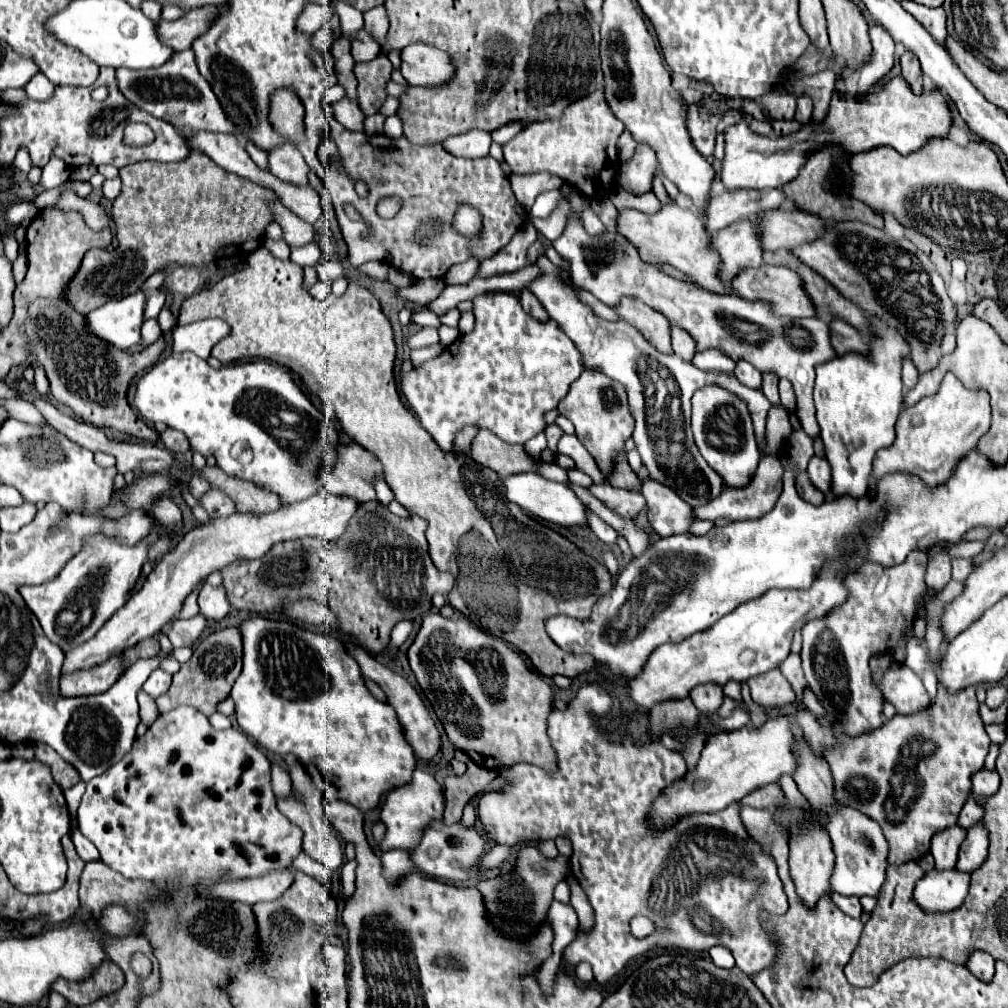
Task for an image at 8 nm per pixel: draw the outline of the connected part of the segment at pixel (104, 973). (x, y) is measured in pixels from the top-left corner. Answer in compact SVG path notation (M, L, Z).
M105 961L105 965L97 967L91 973L89 981L57 979L53 983L53 991L75 1005L89 1005L109 993L115 993L115 989L121 989L123 983L125 977L121 969L113 961Z

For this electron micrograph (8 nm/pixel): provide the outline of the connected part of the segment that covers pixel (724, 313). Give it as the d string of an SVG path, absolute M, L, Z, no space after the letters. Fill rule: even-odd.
M576 189L568 198L573 215L567 221L563 235L555 241L555 251L569 261L569 277L575 287L581 287L601 299L605 305L613 307L615 301L627 295L635 295L643 303L649 303L653 309L663 313L671 325L685 329L697 345L697 351L719 349L733 361L745 359L761 373L773 373L779 379L789 379L793 383L799 407L797 417L803 431L815 439L819 437L819 425L815 419L813 407L813 381L815 367L835 357L835 351L829 341L829 327L819 317L809 317L801 321L791 321L787 317L775 317L769 311L769 305L763 301L745 301L737 295L717 295L707 289L701 289L691 283L683 283L675 277L665 275L661 269L643 263L637 249L615 231L609 231L599 237L587 235L579 212L589 205L589 199ZM793 329L805 329L805 347L797 345L797 339L803 335L793 335Z

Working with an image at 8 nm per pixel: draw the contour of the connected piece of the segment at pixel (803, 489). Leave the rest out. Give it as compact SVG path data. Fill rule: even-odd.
M801 473L799 479L797 479L797 493L801 499L813 503L813 505L821 505L821 501L825 501L825 495L821 491L817 491L811 483L809 483L809 477L807 473Z

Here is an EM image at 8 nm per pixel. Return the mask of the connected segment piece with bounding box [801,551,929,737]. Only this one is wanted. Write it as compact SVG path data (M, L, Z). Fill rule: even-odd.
M921 551L909 553L905 563L893 565L893 569L881 569L881 565L863 565L861 571L851 573L845 581L849 589L849 599L833 609L825 619L815 619L809 621L803 627L803 649L801 649L801 659L803 659L803 671L805 679L809 681L809 687L813 693L819 697L821 705L825 707L827 715L845 729L847 737L859 737L867 731L873 731L883 725L883 697L879 689L875 687L871 679L871 669L869 669L869 659L875 653L885 653L893 651L895 645L899 643L903 631L911 627L915 621L915 611L919 599L927 593L927 585L923 581L925 577L925 567L927 567L929 557Z

